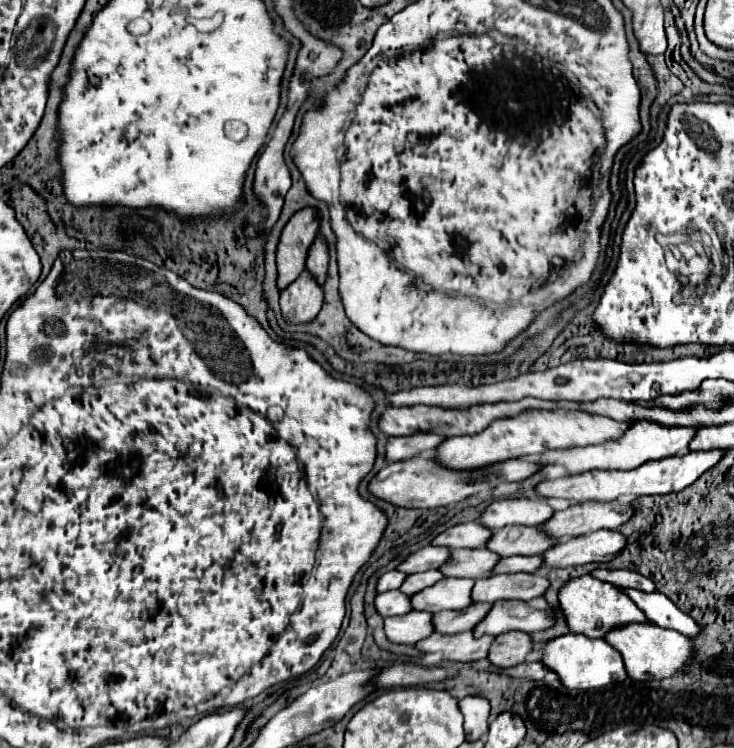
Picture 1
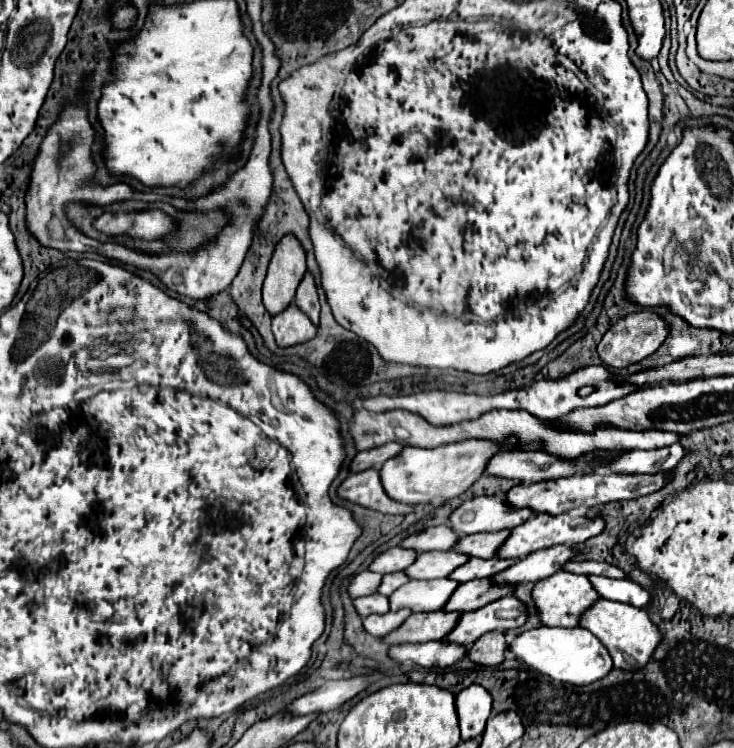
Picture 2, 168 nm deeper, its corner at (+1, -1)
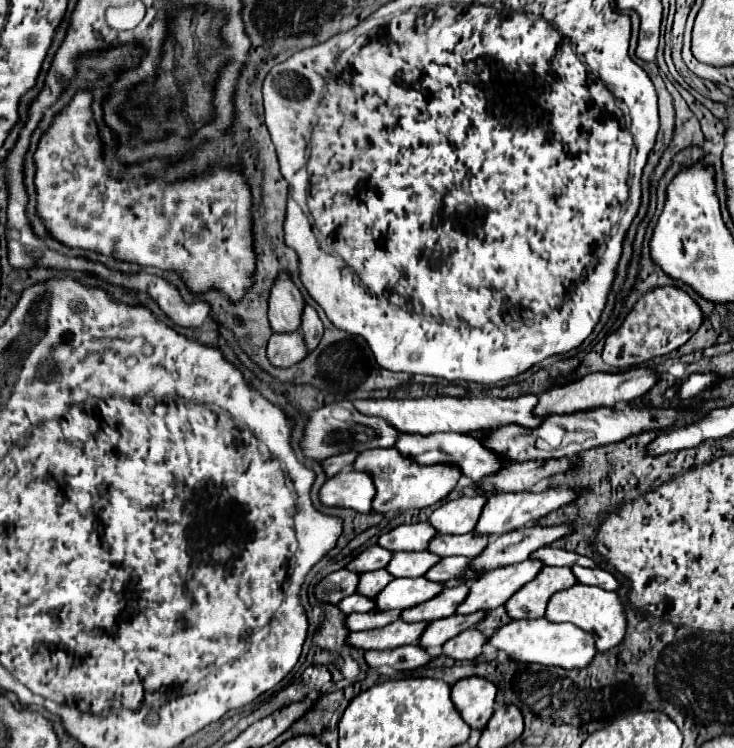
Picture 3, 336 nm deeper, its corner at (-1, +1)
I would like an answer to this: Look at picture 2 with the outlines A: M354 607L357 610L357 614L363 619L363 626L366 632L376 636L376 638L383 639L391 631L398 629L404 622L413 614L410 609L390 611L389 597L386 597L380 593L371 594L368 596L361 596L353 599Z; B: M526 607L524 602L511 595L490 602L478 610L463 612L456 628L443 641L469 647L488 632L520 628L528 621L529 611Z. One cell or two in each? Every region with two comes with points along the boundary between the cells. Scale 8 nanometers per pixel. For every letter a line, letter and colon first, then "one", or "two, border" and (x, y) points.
A: two, border (389, 611), (370, 614), (362, 618)
B: one

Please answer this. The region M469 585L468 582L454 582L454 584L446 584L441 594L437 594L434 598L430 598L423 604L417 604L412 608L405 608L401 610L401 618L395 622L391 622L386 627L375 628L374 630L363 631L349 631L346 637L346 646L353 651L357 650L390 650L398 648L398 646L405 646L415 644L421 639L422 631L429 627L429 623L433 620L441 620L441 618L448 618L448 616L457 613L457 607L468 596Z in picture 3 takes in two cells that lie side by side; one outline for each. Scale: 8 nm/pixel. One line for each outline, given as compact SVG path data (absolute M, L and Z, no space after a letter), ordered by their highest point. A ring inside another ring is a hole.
M454 582L454 584L446 584L441 594L437 594L434 598L430 598L423 604L417 604L412 608L401 610L400 620L406 623L416 622L433 622L433 620L441 620L457 613L457 607L468 596L468 582Z
M398 619L386 627L374 630L349 631L346 646L353 651L390 650L417 643L421 639L422 631L425 631L427 627L429 622L406 623Z

